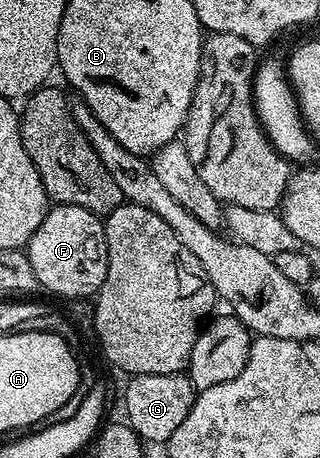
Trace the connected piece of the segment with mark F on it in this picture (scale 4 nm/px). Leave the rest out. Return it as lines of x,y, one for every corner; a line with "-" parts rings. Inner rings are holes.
59,203
50,206
45,212
39,229
35,229
27,244
27,254
31,261
31,269
35,269
35,277
42,288
46,287
53,295
66,295
72,301
82,297
96,296
98,289
107,277
107,245
105,244
105,224
102,216
94,211
83,209
79,205

